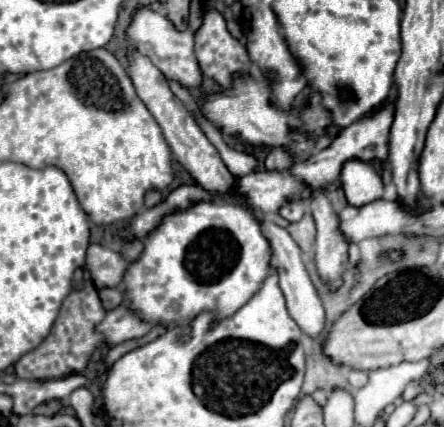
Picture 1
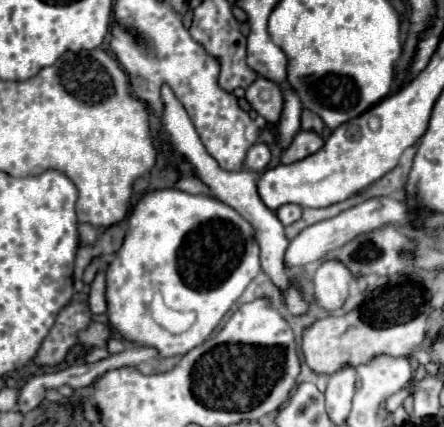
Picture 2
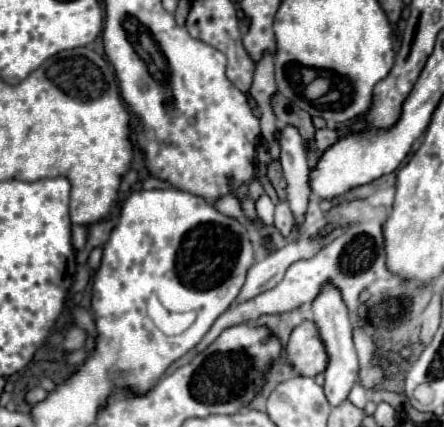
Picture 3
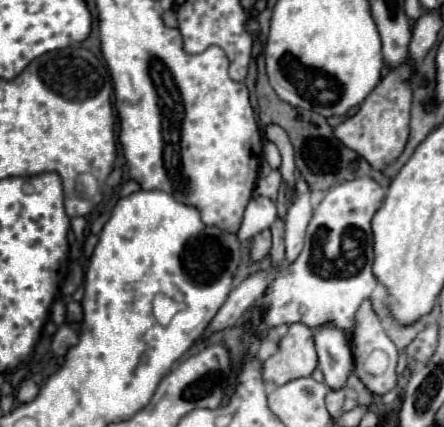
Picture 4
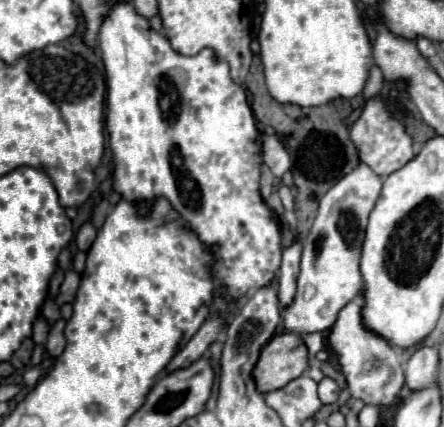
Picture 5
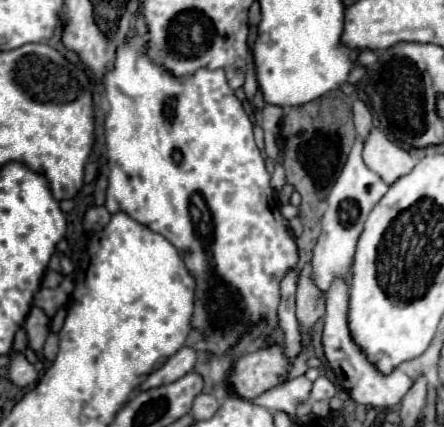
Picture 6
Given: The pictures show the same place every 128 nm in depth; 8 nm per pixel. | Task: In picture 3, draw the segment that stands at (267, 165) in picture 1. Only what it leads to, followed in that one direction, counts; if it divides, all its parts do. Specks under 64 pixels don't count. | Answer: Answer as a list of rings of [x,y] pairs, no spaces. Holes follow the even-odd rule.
[[[324,128],[324,130],[316,130],[316,136],[312,142],[306,144],[306,148],[314,148],[314,150],[326,150],[328,146],[332,146],[338,138],[340,138],[340,130],[332,130],[332,128]]]

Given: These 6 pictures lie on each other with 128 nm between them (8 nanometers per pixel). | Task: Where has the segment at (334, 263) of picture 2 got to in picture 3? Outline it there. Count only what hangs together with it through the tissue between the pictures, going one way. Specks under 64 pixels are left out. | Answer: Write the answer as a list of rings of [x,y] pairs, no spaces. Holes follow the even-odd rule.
[[[326,282],[320,290],[320,294],[314,298],[312,302],[312,310],[314,310],[314,322],[320,330],[320,336],[326,344],[326,352],[328,352],[328,368],[324,372],[326,382],[324,382],[324,394],[326,400],[330,402],[330,406],[340,406],[342,402],[348,400],[348,394],[352,390],[352,386],[358,380],[358,356],[356,356],[356,348],[352,342],[352,320],[350,320],[350,312],[342,300],[340,290],[332,284]]]

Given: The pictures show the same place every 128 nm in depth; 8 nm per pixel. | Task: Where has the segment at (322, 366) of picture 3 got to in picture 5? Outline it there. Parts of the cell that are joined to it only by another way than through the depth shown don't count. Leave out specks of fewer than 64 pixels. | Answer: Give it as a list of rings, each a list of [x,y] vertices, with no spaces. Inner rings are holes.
[[[300,334],[272,336],[262,348],[254,368],[254,380],[262,394],[278,390],[308,370],[308,346]]]

